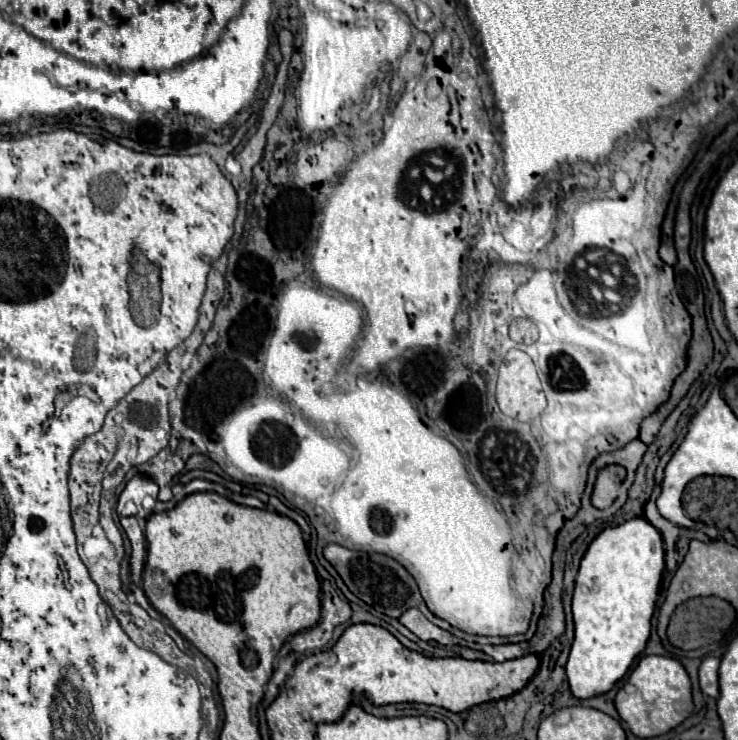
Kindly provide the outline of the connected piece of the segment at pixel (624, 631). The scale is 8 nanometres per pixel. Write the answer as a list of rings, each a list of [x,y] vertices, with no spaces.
[[[644,517],[608,527],[590,543],[582,557],[572,597],[576,635],[566,675],[574,697],[588,699],[608,693],[644,651],[650,639],[662,571],[664,541],[660,531]]]

